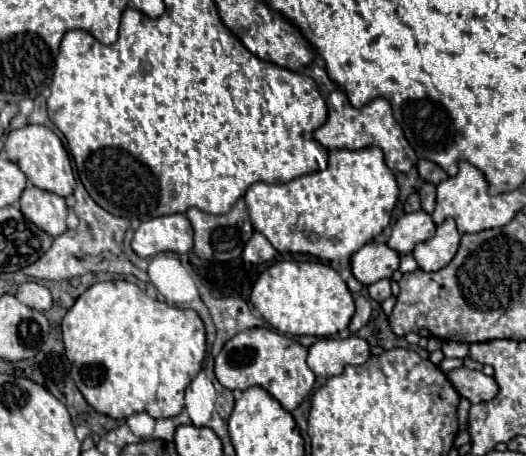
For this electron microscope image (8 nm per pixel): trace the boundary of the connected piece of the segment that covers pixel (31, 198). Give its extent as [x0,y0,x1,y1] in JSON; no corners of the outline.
[20,185,68,237]

